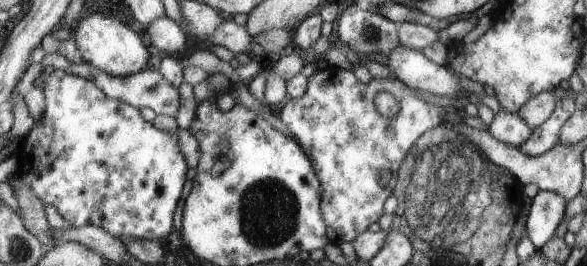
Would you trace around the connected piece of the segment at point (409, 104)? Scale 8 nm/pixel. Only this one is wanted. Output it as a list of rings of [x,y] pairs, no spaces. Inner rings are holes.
[[[333,63],[326,68],[317,69],[308,78],[307,91],[303,97],[288,98],[276,110],[279,119],[291,132],[291,137],[299,137],[299,141],[303,141],[303,149],[311,153],[311,161],[315,161],[315,169],[319,169],[319,181],[322,182],[323,188],[322,214],[328,226],[330,243],[339,246],[353,241],[383,215],[383,203],[393,193],[397,169],[401,161],[406,159],[415,141],[423,133],[432,127],[441,125],[447,116],[443,107],[419,99],[415,90],[407,87],[399,78],[372,77],[369,83],[361,83],[353,74],[352,68],[345,69],[343,65]],[[382,92],[391,93],[399,102],[400,109],[396,116],[389,118],[377,112],[374,96]],[[385,171],[389,171],[391,180],[388,185],[381,185],[381,175]]]

